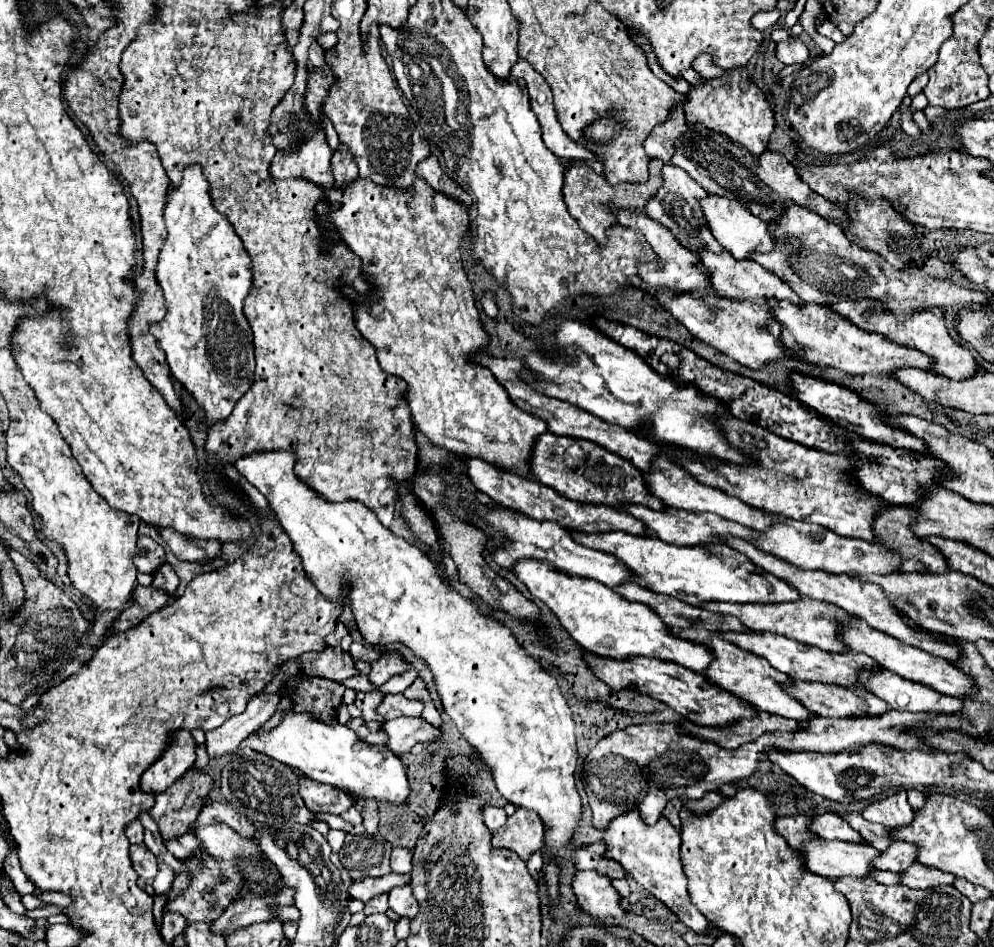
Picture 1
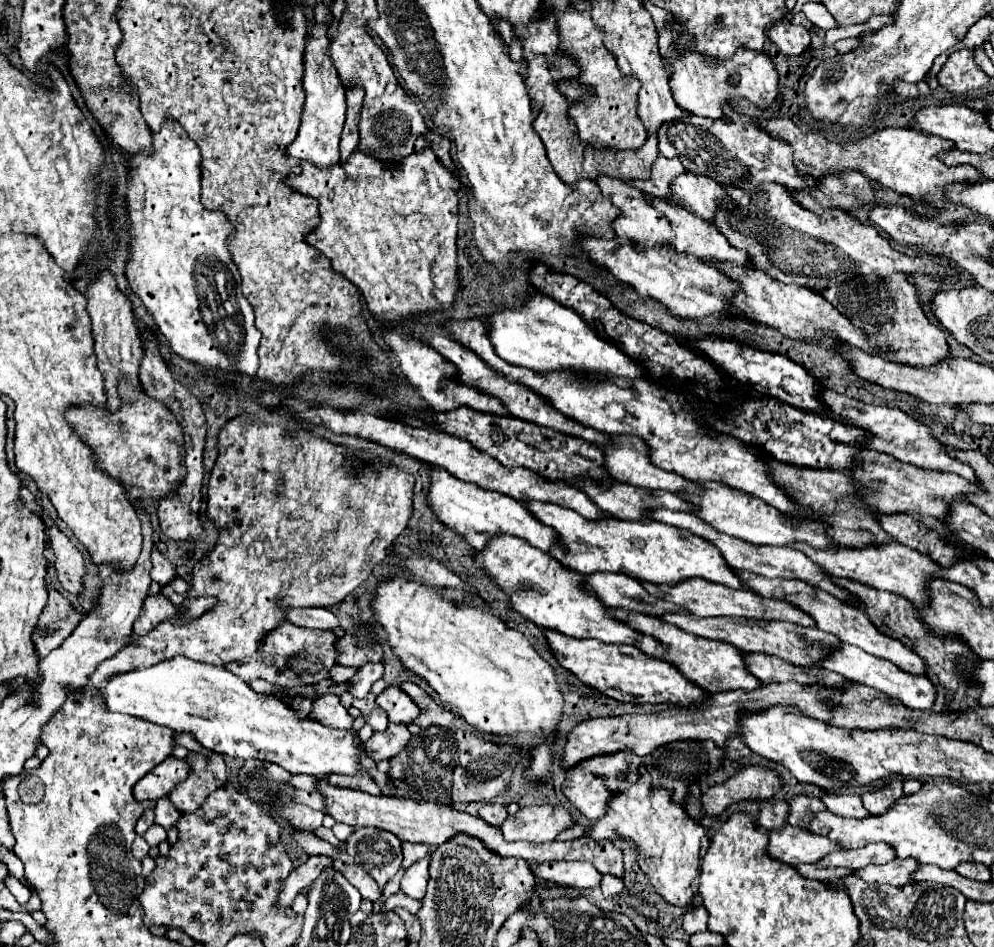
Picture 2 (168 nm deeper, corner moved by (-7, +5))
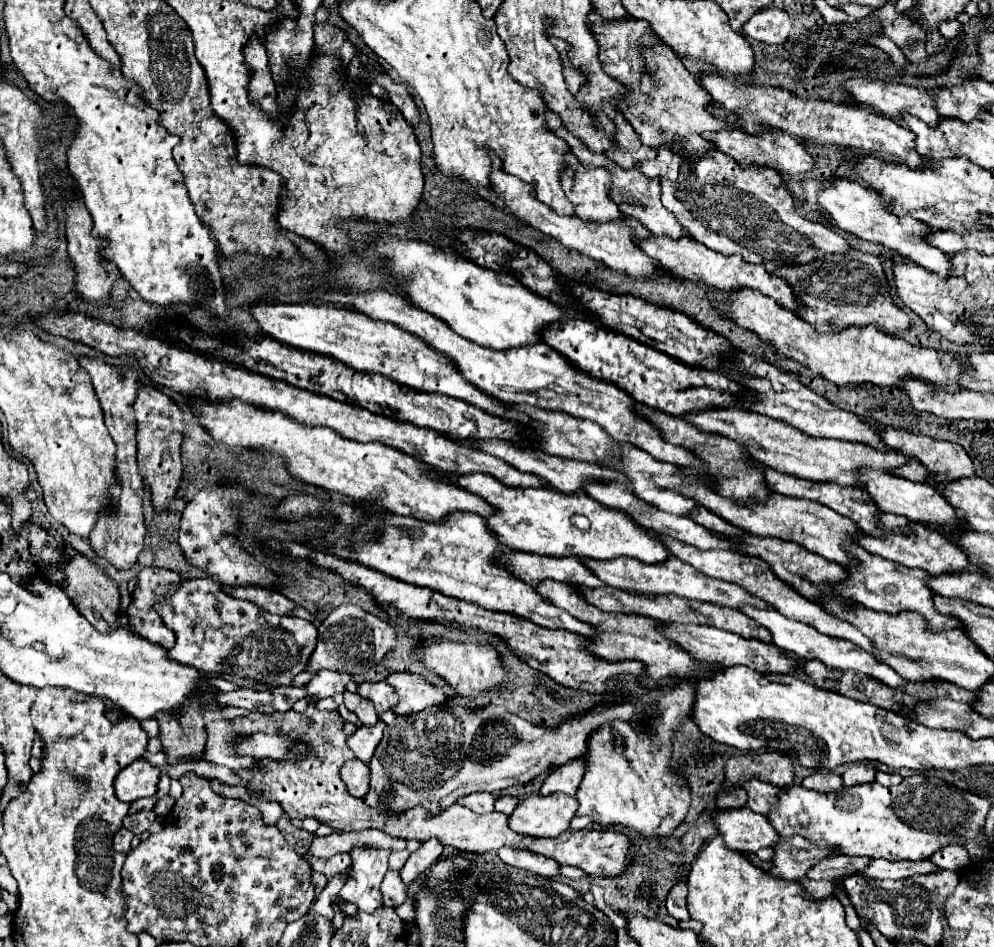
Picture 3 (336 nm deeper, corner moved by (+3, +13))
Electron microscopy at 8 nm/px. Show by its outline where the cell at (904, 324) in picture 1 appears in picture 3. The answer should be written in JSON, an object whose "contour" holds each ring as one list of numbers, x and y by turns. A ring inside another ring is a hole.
{"contour":[[850,251,834,257,822,257,820,261,812,261,806,265,782,267,774,271,774,275,794,285,794,293,798,293,798,299,802,301,802,309,798,311,798,315,804,317,818,331,836,333,846,327,874,325,890,335,900,335,910,329,910,317,892,301,882,261,874,255]]}

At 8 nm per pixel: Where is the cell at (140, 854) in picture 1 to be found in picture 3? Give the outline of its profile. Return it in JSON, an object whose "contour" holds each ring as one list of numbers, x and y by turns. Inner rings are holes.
{"contour":[[120,829,116,835,114,835,114,849,122,851,122,853,128,853,130,851,130,841,132,841,132,831,128,829]]}

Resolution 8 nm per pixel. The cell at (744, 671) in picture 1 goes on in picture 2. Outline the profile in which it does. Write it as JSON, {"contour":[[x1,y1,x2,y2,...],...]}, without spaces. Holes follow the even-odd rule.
{"contour":[[608,607,608,609,612,609,612,613,616,613,616,617,620,617,620,621,628,621,628,625,632,625,632,629,640,629,642,633,648,633,648,635,656,637,656,641,660,641,662,645,668,645,668,657,662,657,662,659,672,663,688,681,702,687,704,691,708,691,708,693,734,691,734,689,752,691,752,689,760,687,760,681,746,671,744,655,740,655,740,651,736,647,732,647,724,641,710,641,710,639,704,639,704,637,684,633,676,625,662,623,656,617,648,617,648,615,642,615,642,613,632,613,632,611,626,611,626,609,620,609,620,607]]}

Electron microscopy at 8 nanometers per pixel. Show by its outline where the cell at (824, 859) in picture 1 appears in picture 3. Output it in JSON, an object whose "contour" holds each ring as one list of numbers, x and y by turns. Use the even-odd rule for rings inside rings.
{"contour":[[748,807,718,811,714,813,714,821,724,837,724,843,742,853,756,853,762,847,774,847,782,839,766,815,754,813]]}

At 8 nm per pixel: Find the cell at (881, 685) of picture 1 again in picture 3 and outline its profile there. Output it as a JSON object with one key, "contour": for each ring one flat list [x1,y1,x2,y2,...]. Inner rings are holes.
{"contour":[[742,609,748,617,752,617,754,621,758,621,758,625,766,625,766,629,770,629,772,633,772,643,778,645,780,649,786,649,790,653,796,653,798,657,810,661,810,659,818,659,822,661,826,667,832,669,852,669,858,671,862,675,868,675,872,679,882,681,884,685,892,687,892,689,904,689,906,687,906,679,902,679,890,665,886,665,884,661,878,661,872,653,866,653,864,649,858,649,858,645,854,645,852,641,846,639,838,639,838,637,828,637,824,633,818,633,816,629,812,629,806,623,800,621,792,621,788,617,784,617,782,613,774,611,774,609]]}

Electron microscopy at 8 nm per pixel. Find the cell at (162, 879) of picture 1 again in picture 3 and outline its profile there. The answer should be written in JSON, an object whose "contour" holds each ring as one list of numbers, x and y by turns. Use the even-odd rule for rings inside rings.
{"contour":[[142,811,142,813,136,813,136,815,128,815,124,819,124,827,130,829,134,835,142,835,144,831,148,831,152,827,154,819,156,819,154,811]]}

